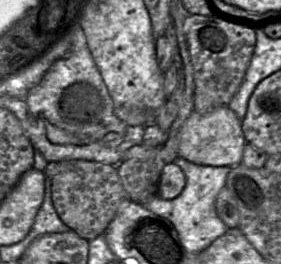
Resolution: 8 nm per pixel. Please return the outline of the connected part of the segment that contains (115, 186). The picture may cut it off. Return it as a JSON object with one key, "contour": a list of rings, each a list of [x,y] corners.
{"contour":[[[65,160],[59,163],[59,173],[51,180],[51,197],[54,209],[61,221],[80,237],[91,241],[103,234],[115,217],[119,205],[127,198],[117,173],[118,165],[108,165],[89,160]]]}

